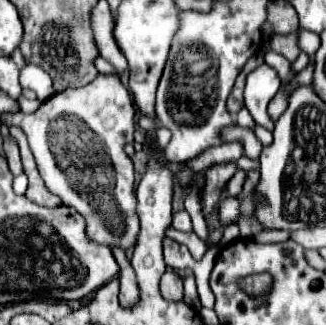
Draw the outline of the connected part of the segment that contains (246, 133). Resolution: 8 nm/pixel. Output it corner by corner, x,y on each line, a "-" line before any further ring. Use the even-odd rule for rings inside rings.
235,125
235,127
231,127
231,131
227,131
227,141
240,141
245,155
251,159
258,160
263,146
255,136
254,131
250,130
249,128

